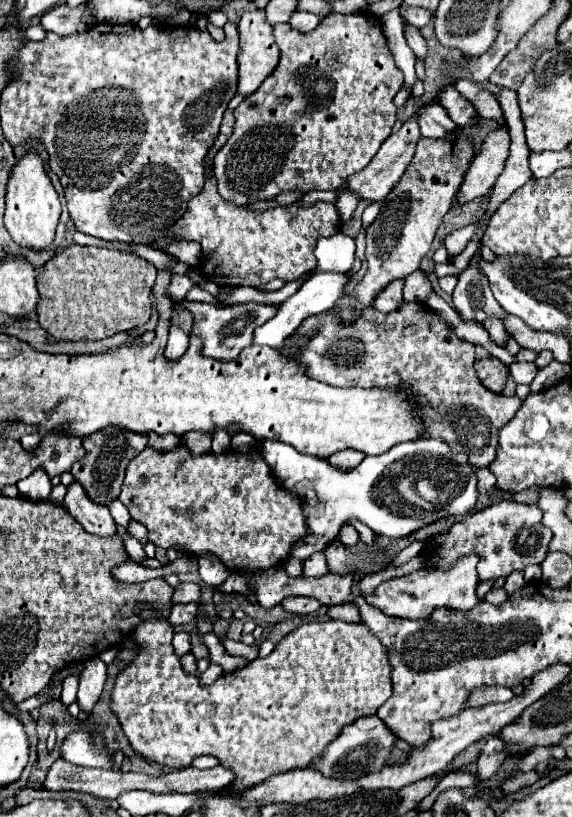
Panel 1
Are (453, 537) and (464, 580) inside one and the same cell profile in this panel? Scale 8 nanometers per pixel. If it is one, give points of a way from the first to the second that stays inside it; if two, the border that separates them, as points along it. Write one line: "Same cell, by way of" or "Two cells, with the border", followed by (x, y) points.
Two cells, with the border (434, 567), (448, 571), (456, 565), (460, 558), (476, 555), (477, 559), (479, 559), (477, 565), (477, 579), (479, 583)

